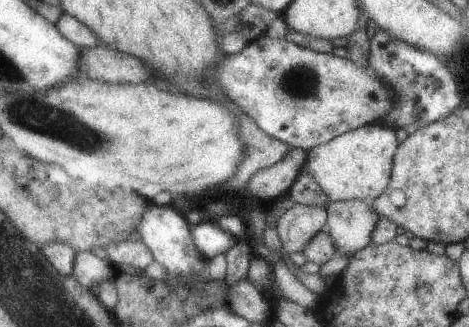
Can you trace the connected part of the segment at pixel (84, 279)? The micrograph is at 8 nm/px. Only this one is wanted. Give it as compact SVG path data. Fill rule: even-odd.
M78 251L75 276L83 287L90 289L92 284L114 280L119 274L117 268L110 260L102 259L90 251Z

